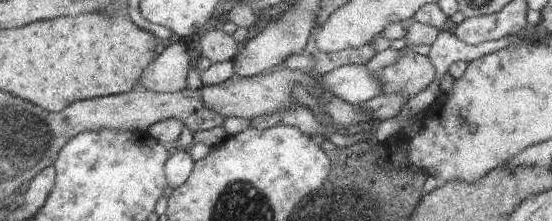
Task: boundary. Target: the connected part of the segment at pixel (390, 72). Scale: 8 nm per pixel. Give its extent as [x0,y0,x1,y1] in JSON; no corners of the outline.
[373,49,435,100]

